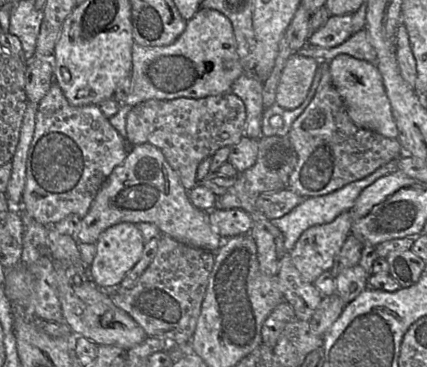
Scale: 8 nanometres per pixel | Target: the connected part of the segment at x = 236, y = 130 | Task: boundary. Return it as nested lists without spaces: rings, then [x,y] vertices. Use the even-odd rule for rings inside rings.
[[[232,93],[204,98],[150,99],[132,107],[126,117],[129,148],[150,144],[159,148],[179,175],[187,191],[197,184],[197,169],[207,157],[222,147],[237,144],[244,135],[246,110],[243,101]]]

